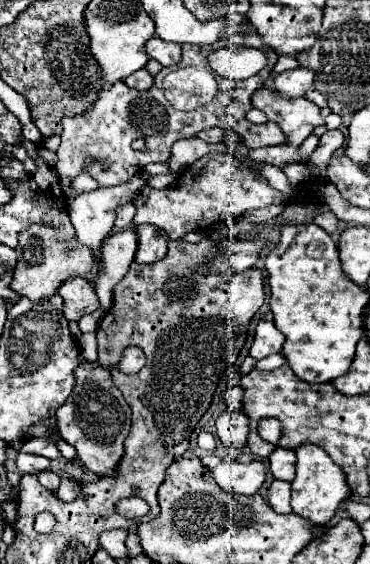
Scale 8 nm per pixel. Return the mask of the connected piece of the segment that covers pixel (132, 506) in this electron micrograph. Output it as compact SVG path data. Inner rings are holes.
M131 496L131 498L121 498L117 504L115 504L115 512L125 516L125 518L141 518L149 512L149 504L137 496Z

